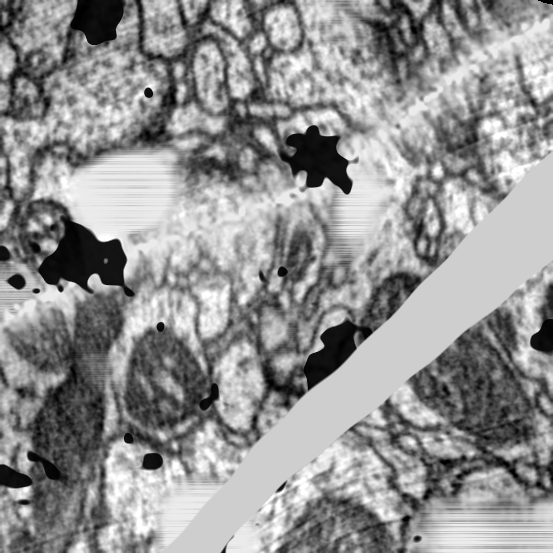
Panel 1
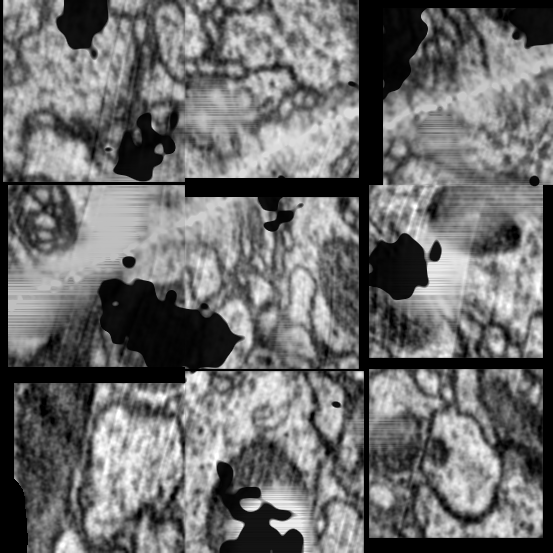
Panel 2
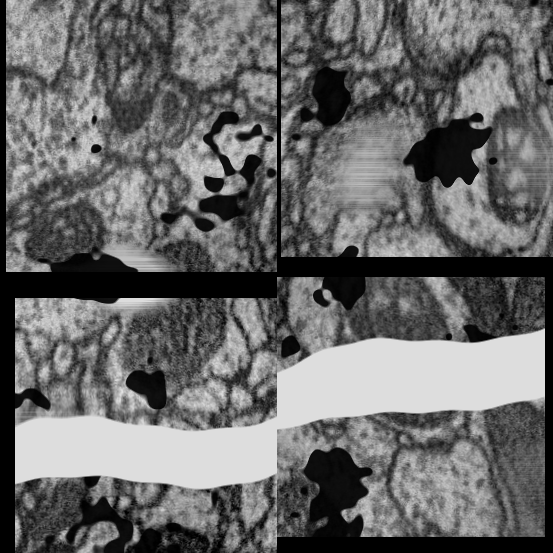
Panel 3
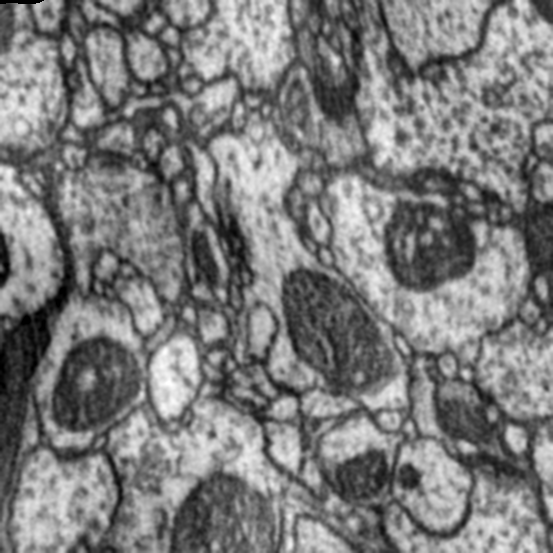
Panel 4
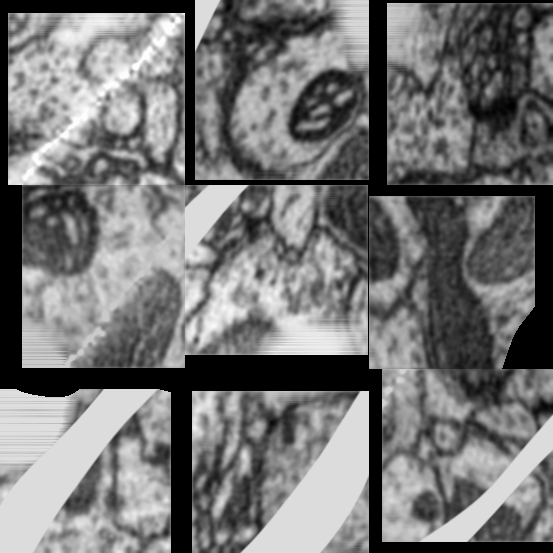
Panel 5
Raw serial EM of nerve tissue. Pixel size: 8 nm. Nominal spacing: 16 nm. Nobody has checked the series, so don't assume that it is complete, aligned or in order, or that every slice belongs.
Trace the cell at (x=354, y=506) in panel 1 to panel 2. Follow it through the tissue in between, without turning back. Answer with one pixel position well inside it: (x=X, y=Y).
(x=249, y=438)

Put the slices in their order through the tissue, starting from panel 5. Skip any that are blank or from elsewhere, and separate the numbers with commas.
5, 4, 3, 2, 1

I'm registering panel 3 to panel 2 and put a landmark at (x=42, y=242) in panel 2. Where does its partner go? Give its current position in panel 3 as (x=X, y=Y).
(x=524, y=211)

